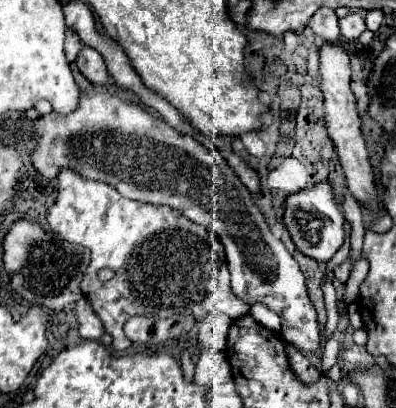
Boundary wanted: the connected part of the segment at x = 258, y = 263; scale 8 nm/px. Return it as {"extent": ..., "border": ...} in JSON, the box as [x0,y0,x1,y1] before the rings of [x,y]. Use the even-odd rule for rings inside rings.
{"extent":[32,29,320,351],"border":[[[68,29],[64,51],[78,89],[82,91],[80,103],[70,115],[50,113],[36,119],[38,145],[32,153],[32,163],[38,173],[52,179],[58,175],[58,169],[70,167],[88,179],[116,187],[128,199],[168,205],[186,215],[186,219],[214,231],[226,251],[234,295],[244,303],[262,303],[278,313],[282,319],[282,335],[288,343],[304,351],[318,349],[320,329],[306,293],[304,275],[282,241],[272,235],[246,185],[220,153],[208,149],[202,141],[182,135],[142,107],[122,101],[120,89],[112,89],[110,93],[86,81],[76,69],[76,57],[84,47],[80,37]]]}

